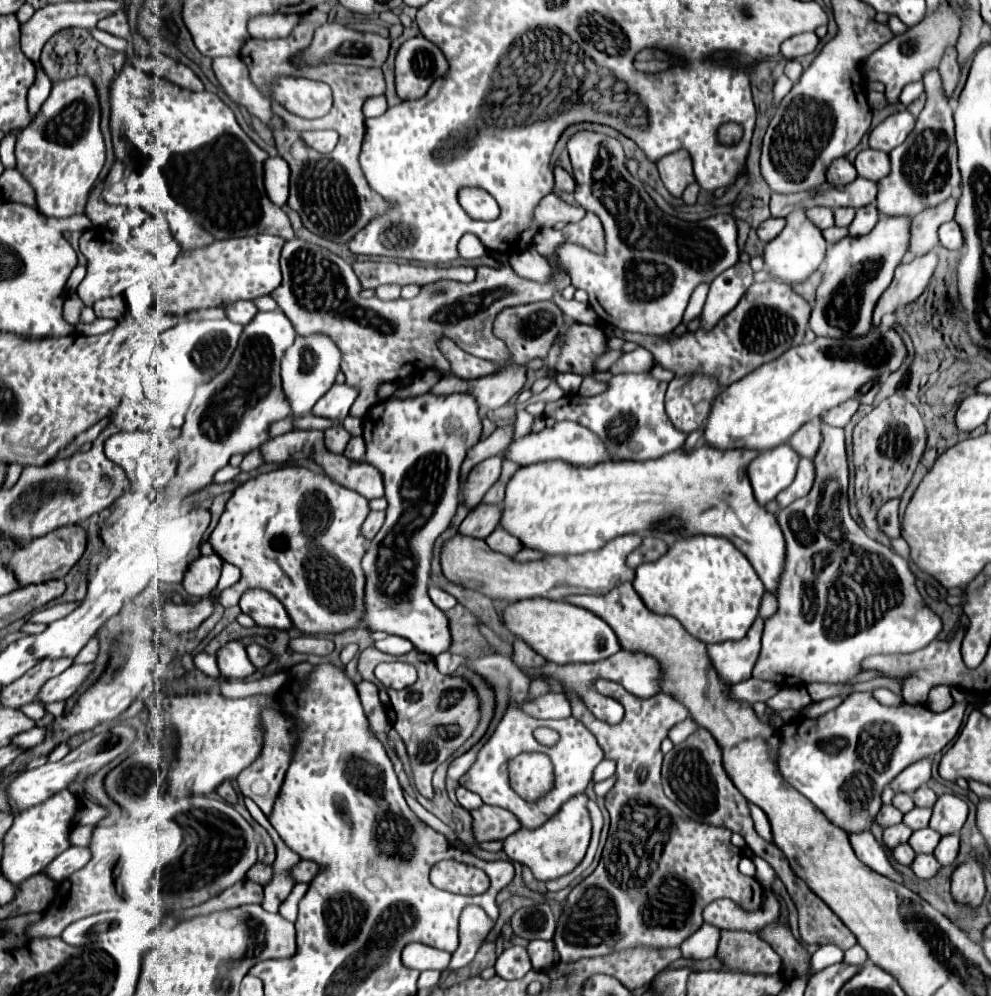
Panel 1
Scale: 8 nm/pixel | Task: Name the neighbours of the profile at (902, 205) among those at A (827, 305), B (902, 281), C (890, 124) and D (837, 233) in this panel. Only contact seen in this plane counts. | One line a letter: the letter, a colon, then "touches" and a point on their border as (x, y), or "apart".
A: touches (896, 215)
B: apart
C: touches (906, 137)
D: apart

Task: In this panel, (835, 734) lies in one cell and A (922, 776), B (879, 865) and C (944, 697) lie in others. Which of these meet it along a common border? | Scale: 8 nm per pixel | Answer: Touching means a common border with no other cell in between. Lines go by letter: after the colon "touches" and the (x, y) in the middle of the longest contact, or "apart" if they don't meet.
A: touches (907, 766)
B: touches (860, 833)
C: touches (939, 711)

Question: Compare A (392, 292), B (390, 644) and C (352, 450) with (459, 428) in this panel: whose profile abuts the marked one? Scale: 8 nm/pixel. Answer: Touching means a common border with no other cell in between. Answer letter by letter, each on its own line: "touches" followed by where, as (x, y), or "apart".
A: apart
B: touches (404, 637)
C: touches (365, 447)

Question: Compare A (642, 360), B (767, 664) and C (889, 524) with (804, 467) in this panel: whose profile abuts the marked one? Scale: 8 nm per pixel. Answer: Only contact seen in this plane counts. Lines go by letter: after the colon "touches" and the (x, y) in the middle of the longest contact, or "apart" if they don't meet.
A: apart
B: touches (809, 490)
C: apart

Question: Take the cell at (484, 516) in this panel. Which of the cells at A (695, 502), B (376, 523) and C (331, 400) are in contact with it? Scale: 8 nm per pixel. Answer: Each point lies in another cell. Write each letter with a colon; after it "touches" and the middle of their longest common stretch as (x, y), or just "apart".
A: touches (502, 514)
B: apart
C: apart

